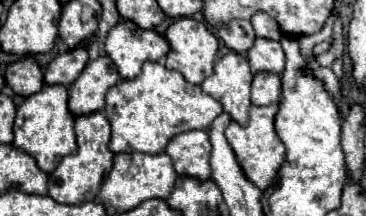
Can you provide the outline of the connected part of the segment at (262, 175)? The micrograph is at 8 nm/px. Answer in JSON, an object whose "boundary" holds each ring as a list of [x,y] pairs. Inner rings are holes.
{"boundary":[[[278,104],[272,106],[252,106],[250,108],[250,122],[246,126],[240,126],[238,122],[230,122],[226,128],[226,140],[230,142],[244,174],[252,184],[256,184],[260,190],[268,188],[284,162],[284,144],[274,132],[274,116],[278,112]]]}

